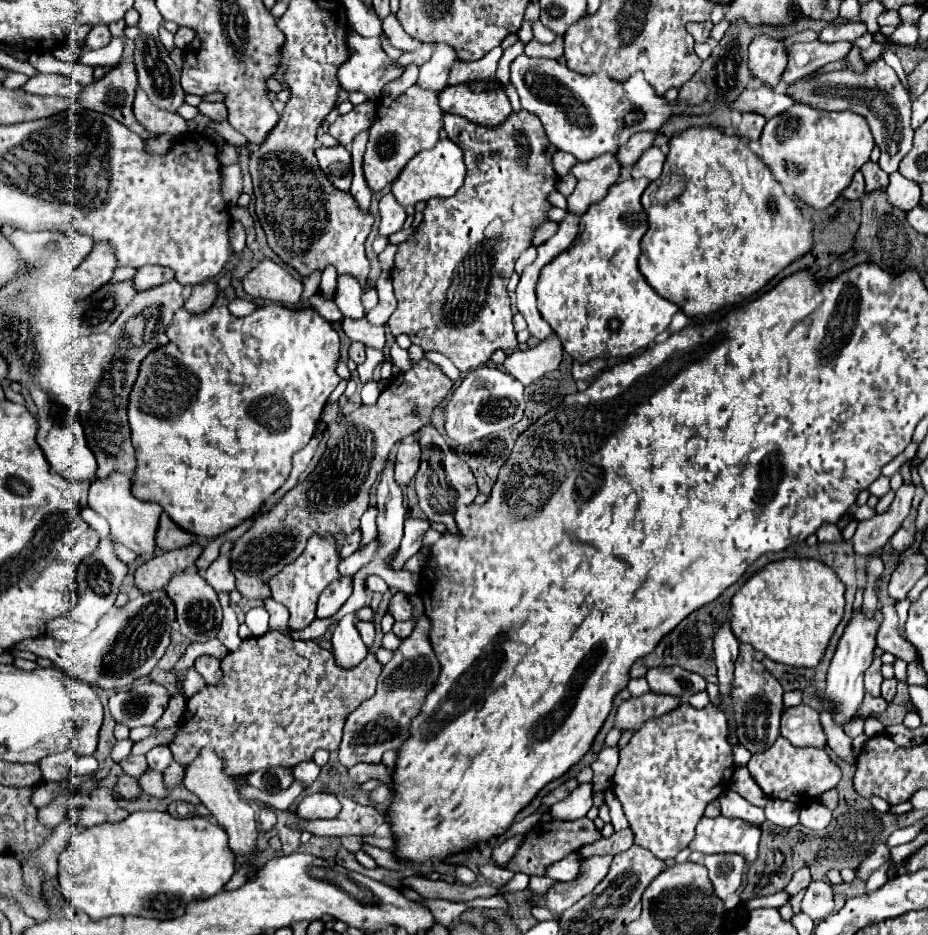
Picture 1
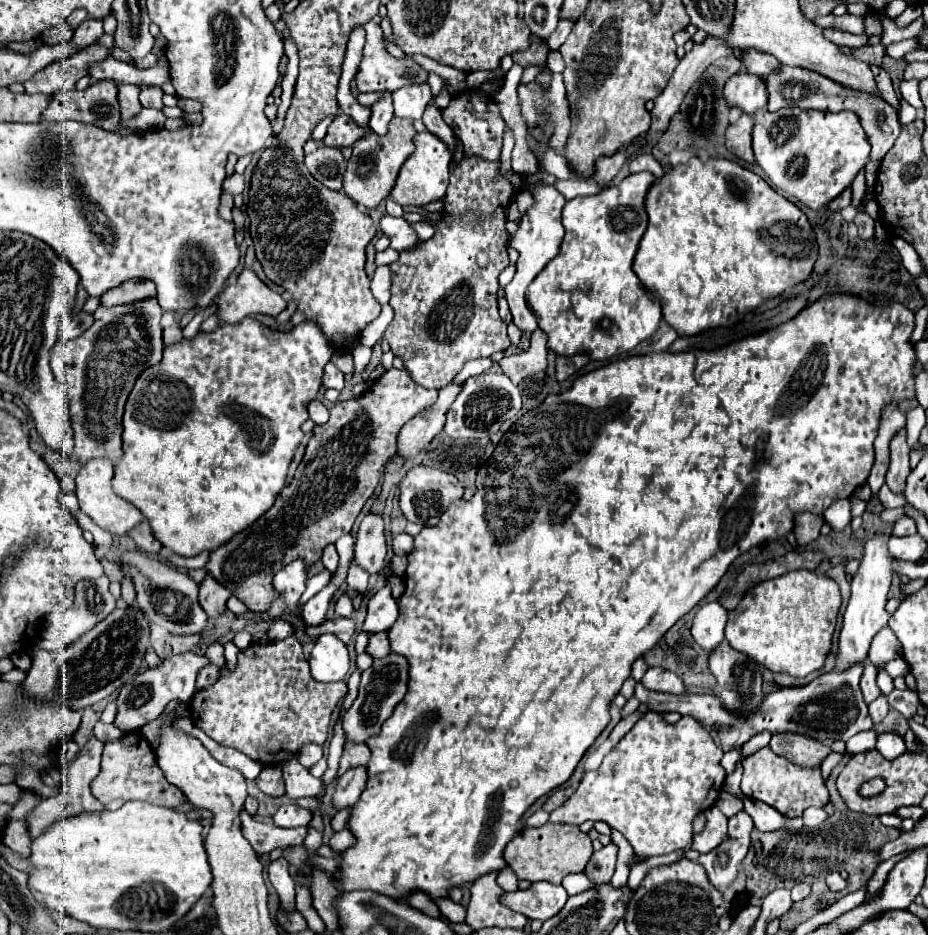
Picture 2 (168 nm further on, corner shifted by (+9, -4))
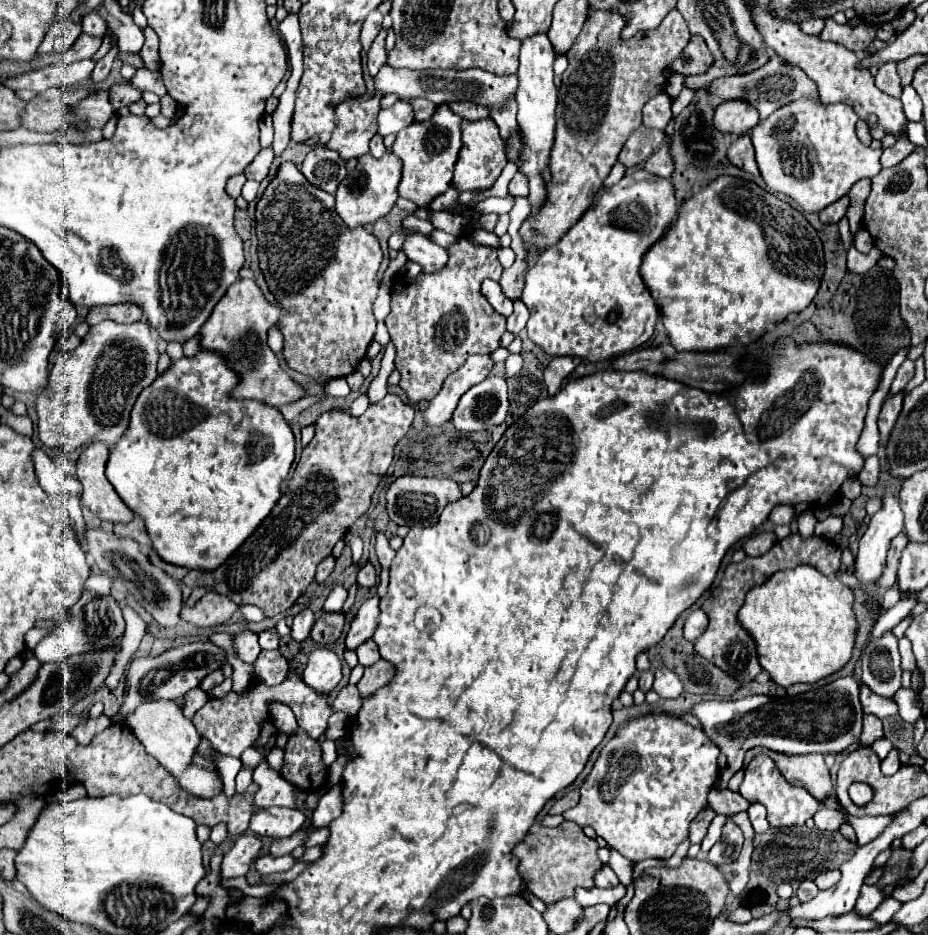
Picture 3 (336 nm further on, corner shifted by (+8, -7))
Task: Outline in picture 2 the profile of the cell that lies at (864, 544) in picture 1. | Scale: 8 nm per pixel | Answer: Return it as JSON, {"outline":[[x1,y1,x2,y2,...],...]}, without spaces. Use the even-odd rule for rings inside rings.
{"outline":[[900,428,890,440,890,466,886,472,886,484,894,494,902,494,906,488,906,476,910,474,908,454,910,448,906,444,906,428]]}

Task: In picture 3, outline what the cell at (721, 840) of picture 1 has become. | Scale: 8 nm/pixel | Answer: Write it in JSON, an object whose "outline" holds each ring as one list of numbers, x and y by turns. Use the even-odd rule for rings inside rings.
{"outline":[[715,815,715,819,711,821,711,825,709,825,709,829,707,829,707,835,705,835,703,843,701,843,701,851,703,851,703,853,707,853,707,851,719,841,719,837,721,837,721,827,725,825,725,821,727,821,725,815]]}

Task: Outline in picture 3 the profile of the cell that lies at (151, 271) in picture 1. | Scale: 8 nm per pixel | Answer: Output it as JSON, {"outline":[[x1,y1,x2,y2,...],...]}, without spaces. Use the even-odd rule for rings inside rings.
{"outline":[[119,303,119,305,99,305,99,307,91,307,87,321,89,325,97,325,103,319,113,319,117,323,133,323,143,319,143,309,139,309,139,305,131,303]]}

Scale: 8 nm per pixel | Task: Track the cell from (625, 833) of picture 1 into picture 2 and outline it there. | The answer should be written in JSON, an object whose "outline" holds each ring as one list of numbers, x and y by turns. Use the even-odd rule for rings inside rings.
{"outline":[[608,844,602,850,594,852,586,866,586,876,596,884,610,882,614,868,616,868,616,852,618,852,618,848,614,844]]}

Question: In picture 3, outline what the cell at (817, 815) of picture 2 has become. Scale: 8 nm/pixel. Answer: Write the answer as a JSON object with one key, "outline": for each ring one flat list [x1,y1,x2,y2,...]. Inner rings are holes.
{"outline":[[821,807,815,815,813,815,813,821,815,821,815,827,823,829,823,831,837,831,841,821,843,821,843,815,839,811,833,811,833,809,827,809,827,807]]}

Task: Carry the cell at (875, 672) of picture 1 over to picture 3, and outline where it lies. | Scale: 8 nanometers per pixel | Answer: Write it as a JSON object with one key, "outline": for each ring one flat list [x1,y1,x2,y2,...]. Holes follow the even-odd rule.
{"outline":[[861,685,861,705,863,705,865,713,873,713,879,719,899,713,895,701,887,701,887,697,879,697,877,693,871,693,871,689,867,689,867,685]]}

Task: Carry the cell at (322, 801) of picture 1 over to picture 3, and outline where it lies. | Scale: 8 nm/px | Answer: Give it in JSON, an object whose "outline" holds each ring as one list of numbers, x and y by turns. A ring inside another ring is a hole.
{"outline":[[269,807,259,809,249,823,249,829,257,835,267,837,291,837,297,833,305,823,305,815,299,809,285,809,285,807]]}

